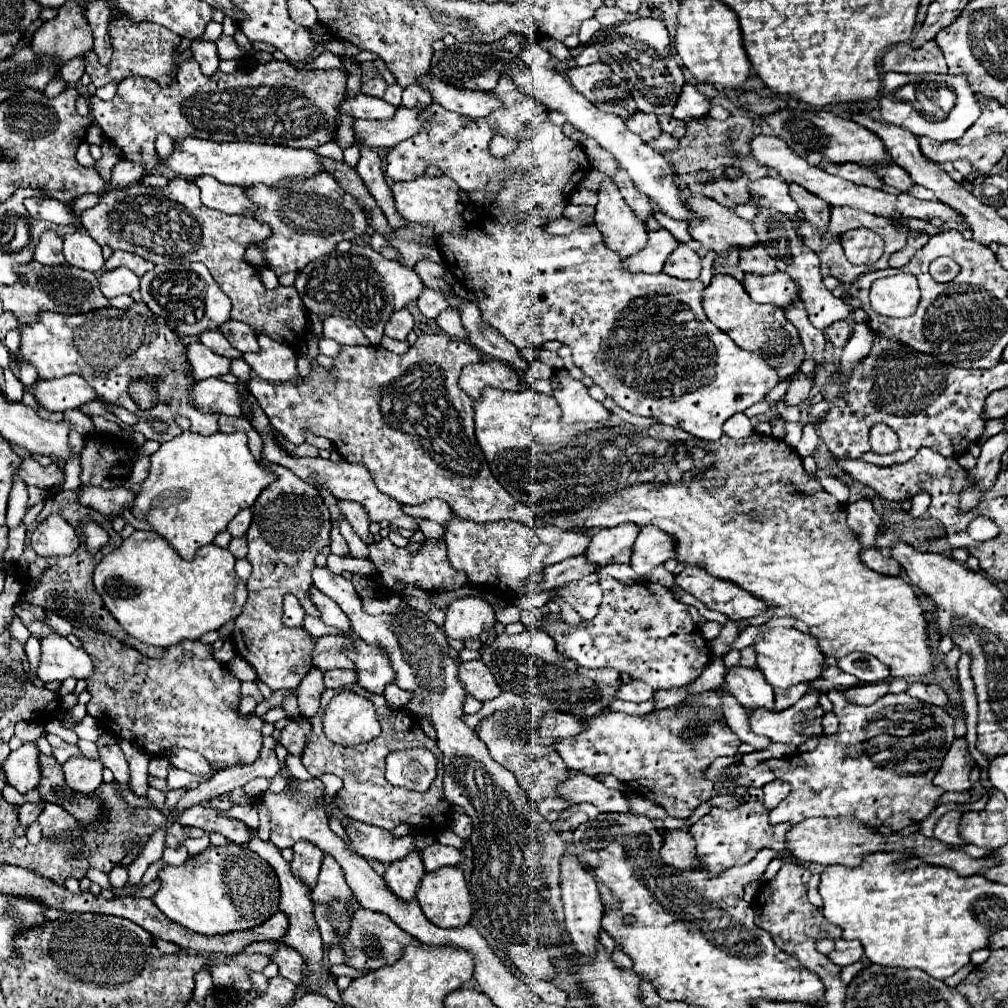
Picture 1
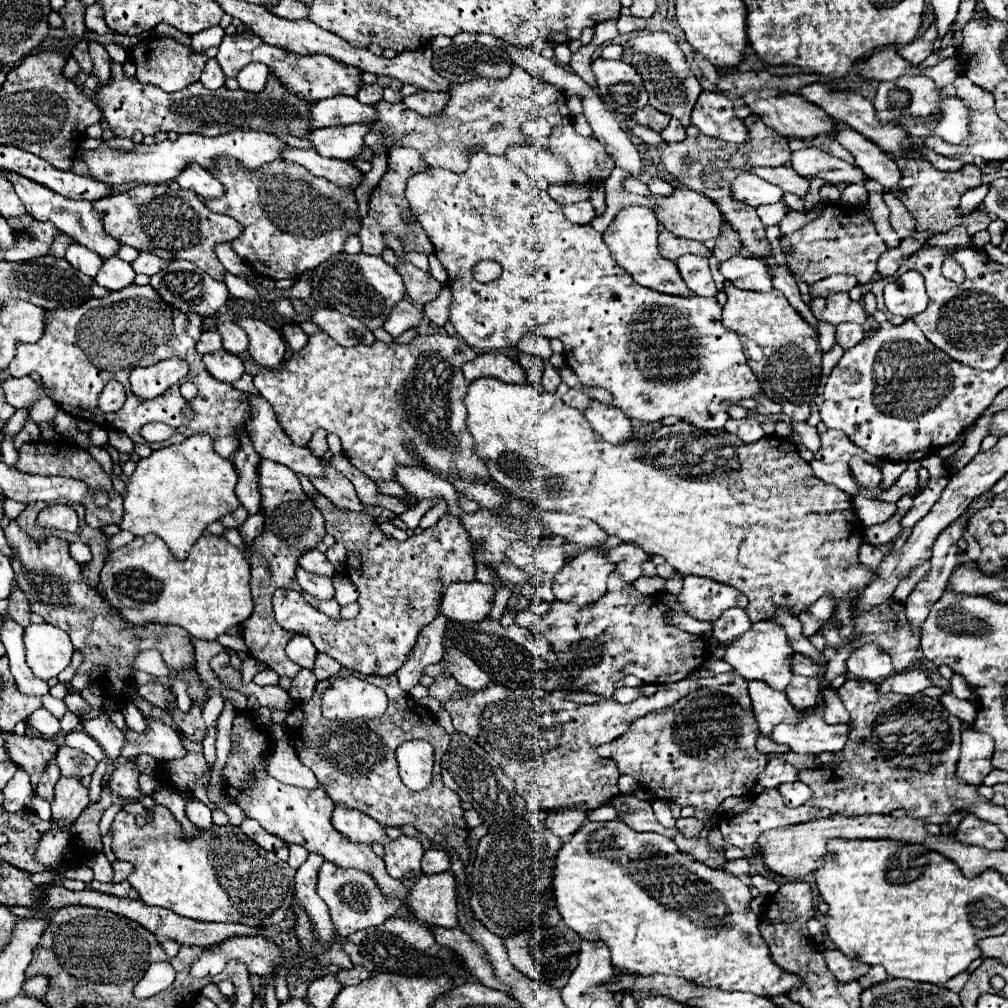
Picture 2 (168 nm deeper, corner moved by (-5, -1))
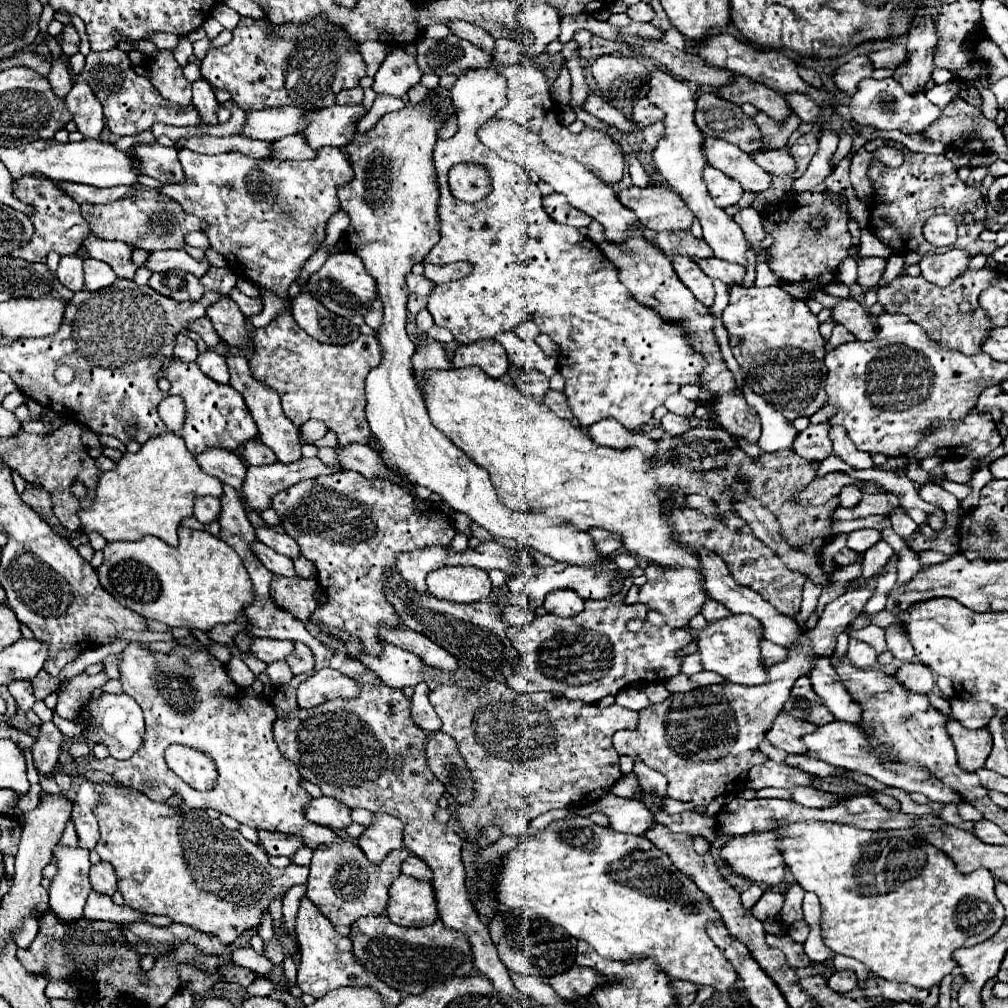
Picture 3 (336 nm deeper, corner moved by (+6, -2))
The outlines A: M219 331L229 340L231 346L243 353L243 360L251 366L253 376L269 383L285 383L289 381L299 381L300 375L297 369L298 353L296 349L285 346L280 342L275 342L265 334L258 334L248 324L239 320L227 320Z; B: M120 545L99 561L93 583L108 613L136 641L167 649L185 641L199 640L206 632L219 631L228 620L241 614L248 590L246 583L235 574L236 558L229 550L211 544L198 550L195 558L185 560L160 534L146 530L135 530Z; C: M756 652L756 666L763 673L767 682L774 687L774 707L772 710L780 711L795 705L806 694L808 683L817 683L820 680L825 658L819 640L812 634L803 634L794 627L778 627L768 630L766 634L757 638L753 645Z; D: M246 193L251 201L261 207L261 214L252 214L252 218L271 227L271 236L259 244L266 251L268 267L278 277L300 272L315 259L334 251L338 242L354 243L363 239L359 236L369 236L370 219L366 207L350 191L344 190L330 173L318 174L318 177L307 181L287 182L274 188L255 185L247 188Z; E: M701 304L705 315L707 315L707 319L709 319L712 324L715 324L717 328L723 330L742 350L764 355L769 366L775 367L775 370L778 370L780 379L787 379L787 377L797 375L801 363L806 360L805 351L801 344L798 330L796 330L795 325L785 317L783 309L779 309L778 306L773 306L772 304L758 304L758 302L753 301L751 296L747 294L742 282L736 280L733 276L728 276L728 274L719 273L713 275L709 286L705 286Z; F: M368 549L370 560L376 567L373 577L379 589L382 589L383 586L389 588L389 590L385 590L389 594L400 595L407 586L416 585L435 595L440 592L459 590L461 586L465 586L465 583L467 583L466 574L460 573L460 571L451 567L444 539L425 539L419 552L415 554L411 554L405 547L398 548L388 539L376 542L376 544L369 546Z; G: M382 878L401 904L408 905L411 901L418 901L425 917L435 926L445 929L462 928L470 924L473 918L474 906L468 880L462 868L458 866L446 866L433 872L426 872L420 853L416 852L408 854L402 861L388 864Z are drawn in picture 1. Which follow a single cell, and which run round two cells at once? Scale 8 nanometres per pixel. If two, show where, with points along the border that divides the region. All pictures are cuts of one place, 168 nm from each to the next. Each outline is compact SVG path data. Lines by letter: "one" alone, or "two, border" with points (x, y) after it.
A: two, border (258, 334), (259, 349), (243, 353)
B: one
C: two, border (807, 683), (801, 682), (781, 688), (774, 687)
D: one
E: one
F: one
G: two, border (426, 872), (416, 889), (415, 899)

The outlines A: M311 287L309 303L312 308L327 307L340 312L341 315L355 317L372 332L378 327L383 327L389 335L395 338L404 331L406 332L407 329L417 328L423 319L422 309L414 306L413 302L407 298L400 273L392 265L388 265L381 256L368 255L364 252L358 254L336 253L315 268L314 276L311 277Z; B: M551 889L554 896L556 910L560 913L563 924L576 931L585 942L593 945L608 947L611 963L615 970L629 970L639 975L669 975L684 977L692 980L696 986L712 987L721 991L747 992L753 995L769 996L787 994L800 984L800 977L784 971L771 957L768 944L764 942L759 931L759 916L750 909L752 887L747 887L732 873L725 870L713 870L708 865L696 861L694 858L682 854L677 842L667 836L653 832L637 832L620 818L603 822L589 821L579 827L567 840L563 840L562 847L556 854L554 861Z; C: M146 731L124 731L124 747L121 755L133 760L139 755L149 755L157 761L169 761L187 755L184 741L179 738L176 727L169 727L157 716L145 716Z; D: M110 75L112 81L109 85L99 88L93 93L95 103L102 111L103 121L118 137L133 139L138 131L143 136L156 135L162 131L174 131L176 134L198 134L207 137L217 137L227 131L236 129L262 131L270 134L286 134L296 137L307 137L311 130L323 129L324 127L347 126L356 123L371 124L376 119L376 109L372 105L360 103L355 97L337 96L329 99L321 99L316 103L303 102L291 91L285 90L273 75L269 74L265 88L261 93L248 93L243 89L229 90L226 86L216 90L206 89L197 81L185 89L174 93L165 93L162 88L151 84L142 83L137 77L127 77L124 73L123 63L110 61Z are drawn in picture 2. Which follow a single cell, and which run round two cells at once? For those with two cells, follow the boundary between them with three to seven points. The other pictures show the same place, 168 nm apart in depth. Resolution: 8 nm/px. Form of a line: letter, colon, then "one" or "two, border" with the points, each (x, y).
A: two, border (406, 298), (401, 299), (389, 311), (383, 326)
B: one
C: one
D: two, border (313, 103), (308, 109), (308, 128), (310, 130)

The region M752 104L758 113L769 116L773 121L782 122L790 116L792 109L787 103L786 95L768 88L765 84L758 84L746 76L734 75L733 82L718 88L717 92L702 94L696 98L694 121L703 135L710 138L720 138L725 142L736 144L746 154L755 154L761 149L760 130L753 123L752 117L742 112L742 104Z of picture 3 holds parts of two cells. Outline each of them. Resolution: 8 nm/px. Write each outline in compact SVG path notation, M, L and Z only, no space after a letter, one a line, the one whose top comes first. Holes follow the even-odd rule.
M734 75L733 82L718 88L718 97L742 107L742 104L752 104L758 113L769 116L773 121L782 122L790 116L792 109L787 103L786 95L758 84L746 76Z
M717 92L705 93L696 98L694 121L704 136L736 144L746 154L755 154L762 147L760 130L753 123L752 117L745 115L737 104L722 100Z

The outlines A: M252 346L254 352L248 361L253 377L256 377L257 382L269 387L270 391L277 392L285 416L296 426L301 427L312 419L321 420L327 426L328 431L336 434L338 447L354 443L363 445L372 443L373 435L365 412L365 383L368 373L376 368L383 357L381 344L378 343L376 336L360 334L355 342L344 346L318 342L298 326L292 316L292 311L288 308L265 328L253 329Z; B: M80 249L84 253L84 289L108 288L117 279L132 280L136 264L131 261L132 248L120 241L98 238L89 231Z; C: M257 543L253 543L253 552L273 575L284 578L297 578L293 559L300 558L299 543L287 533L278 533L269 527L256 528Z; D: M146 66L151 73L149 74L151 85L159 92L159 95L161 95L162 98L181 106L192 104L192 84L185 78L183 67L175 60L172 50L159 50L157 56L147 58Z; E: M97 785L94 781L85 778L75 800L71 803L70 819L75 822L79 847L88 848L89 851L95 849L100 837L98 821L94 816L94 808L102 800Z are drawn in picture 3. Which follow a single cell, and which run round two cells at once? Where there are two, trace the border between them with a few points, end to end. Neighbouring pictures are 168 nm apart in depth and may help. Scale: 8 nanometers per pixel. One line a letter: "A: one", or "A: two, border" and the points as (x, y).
A: one
B: two, border (85, 258), (92, 257), (104, 261), (118, 278)
C: two, border (258, 541), (265, 543), (275, 551), (292, 559)
D: one
E: one

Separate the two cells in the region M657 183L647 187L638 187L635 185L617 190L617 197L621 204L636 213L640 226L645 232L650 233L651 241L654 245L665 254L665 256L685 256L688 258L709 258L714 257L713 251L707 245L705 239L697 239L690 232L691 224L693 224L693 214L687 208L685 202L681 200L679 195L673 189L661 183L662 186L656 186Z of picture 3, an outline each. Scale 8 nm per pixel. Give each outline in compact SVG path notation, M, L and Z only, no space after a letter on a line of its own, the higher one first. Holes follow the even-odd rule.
M661 183L647 187L635 185L617 190L617 197L621 204L636 213L640 226L645 232L677 232L690 231L693 224L693 214L685 202L673 189Z
M690 231L654 233L651 241L668 257L677 255L692 259L714 257L705 239L697 239Z

